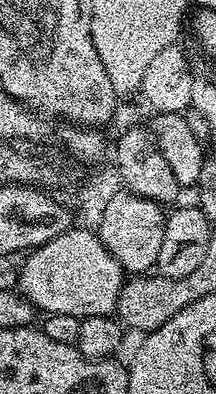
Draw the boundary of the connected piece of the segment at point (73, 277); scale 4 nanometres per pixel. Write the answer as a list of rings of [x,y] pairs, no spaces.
[[[74,225],[69,230],[59,233],[51,241],[33,248],[24,256],[21,263],[21,272],[17,275],[16,290],[38,312],[45,315],[54,315],[55,313],[71,313],[71,317],[86,319],[87,317],[99,317],[100,315],[113,315],[117,309],[117,301],[121,286],[127,282],[126,272],[121,270],[119,261],[107,253],[103,241],[97,235],[96,230],[80,225]]]

